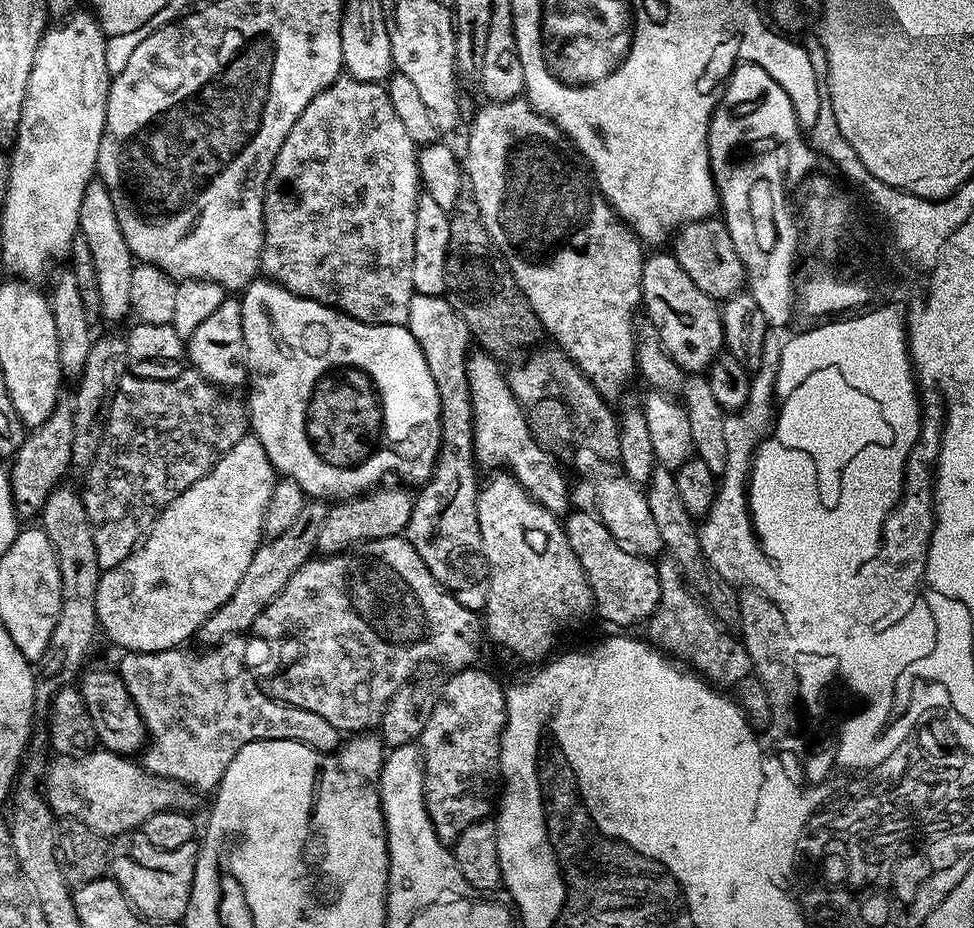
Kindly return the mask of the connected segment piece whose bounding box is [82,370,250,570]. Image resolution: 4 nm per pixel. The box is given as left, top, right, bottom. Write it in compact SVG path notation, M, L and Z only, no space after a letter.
M186 370L182 374L178 374L178 378L173 380L151 380L150 378L138 378L131 374L123 376L118 382L118 394L114 398L114 406L110 406L110 418L106 426L106 434L102 438L102 446L98 446L98 454L86 470L85 476L88 477L84 480L84 488L82 487L86 514L94 534L94 550L98 550L98 566L100 569L113 568L118 566L118 562L126 559L132 549L140 543L148 529L151 528L152 523L160 517L162 509L170 506L170 502L174 502L174 498L178 498L178 494L182 494L182 490L194 486L194 482L198 482L198 478L206 475L220 461L220 455L226 450L230 450L230 446L234 446L234 442L241 440L249 431L249 428L250 417L245 401L241 397L239 400L236 394L229 394L227 391L217 388L198 371Z

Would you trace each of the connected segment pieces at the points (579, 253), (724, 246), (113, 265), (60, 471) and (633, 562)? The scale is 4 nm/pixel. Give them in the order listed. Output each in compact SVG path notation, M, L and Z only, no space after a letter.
M524 98L506 102L493 100L485 105L485 108L477 110L476 117L472 120L472 129L468 132L468 160L466 156L466 179L472 184L474 198L478 202L478 210L482 210L482 222L486 222L486 230L490 234L490 238L498 246L500 253L504 255L504 261L510 266L516 279L516 285L520 287L520 293L528 299L532 313L540 320L541 329L547 335L549 332L556 339L553 341L580 367L582 374L586 374L586 378L596 387L600 396L609 402L619 401L621 399L620 391L631 382L632 376L634 378L637 375L635 324L644 295L642 270L646 259L642 241L608 204L608 199L603 196L596 184L591 167L576 151L572 141L564 135L564 131L556 123L547 120Z
M723 219L689 220L687 224L680 225L671 244L672 255L676 257L682 270L690 274L690 282L694 282L694 286L698 286L702 294L723 302L745 287L742 258L738 258L738 250L734 250L730 242L730 230L726 230Z
M93 178L86 186L86 194L82 194L82 210L80 211L79 235L86 238L90 245L90 254L94 254L94 270L98 273L98 298L100 314L105 321L120 320L131 313L130 278L134 267L134 257L130 246L126 246L126 238L122 234L122 226L118 224L118 214L114 202L110 198L110 190L99 178Z
M61 402L42 422L42 426L31 429L20 443L16 455L10 460L10 479L12 481L12 504L17 517L39 517L46 498L52 489L61 483L60 476L70 472L72 455L70 445L74 442L74 418L71 403Z
M569 511L563 525L570 550L574 550L588 579L595 615L617 624L620 630L631 629L628 628L631 624L643 625L647 622L658 606L660 583L656 564L617 541L614 534L591 511Z

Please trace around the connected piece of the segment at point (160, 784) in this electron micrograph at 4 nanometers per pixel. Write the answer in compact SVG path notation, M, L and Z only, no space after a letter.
M97 750L89 756L61 756L53 761L42 776L42 791L49 808L57 817L86 822L90 830L106 838L143 829L150 814L171 808L191 809L193 793L185 785L154 776L117 752Z

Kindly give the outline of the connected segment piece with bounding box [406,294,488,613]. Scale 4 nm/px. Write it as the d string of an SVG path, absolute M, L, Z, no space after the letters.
M413 295L406 327L410 330L410 334L414 334L426 358L426 366L430 366L430 374L434 378L434 386L438 390L440 399L440 449L436 455L431 478L415 493L406 538L414 546L414 550L418 550L418 558L426 562L436 583L441 584L444 591L449 592L459 604L466 606L472 612L479 613L488 601L488 563L484 560L476 509L478 465L472 437L472 399L468 389L470 333L466 322L454 310L452 300L444 296Z

